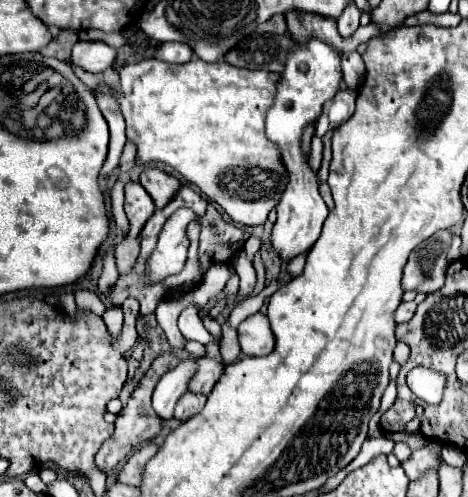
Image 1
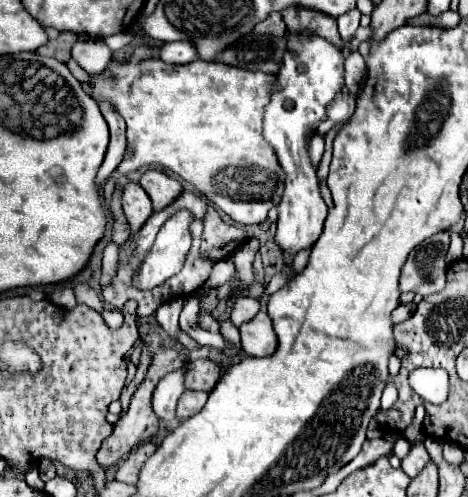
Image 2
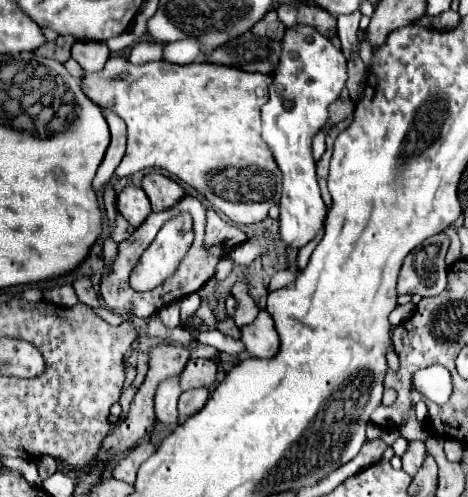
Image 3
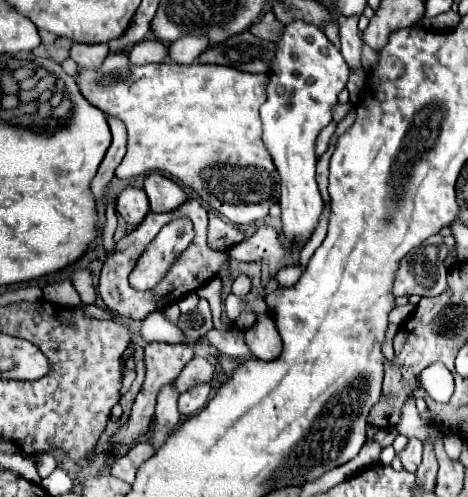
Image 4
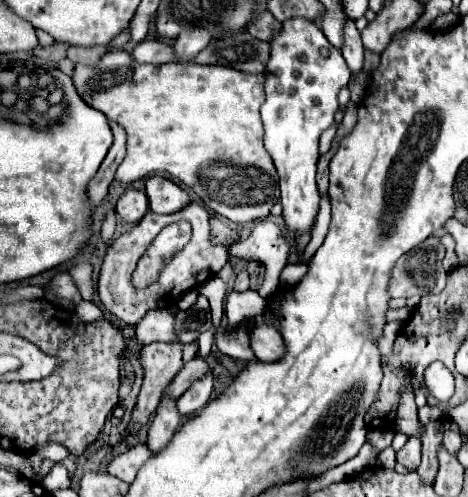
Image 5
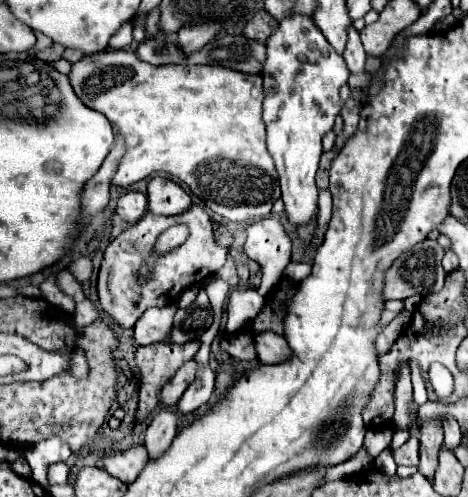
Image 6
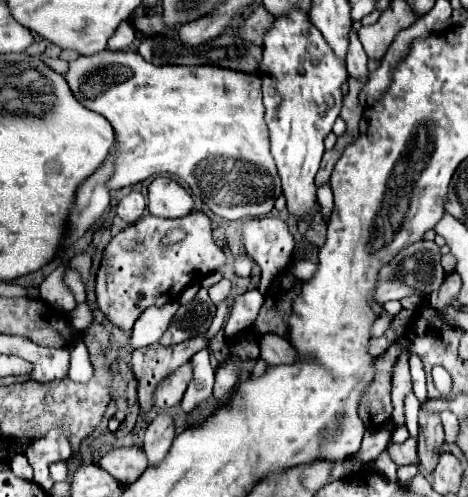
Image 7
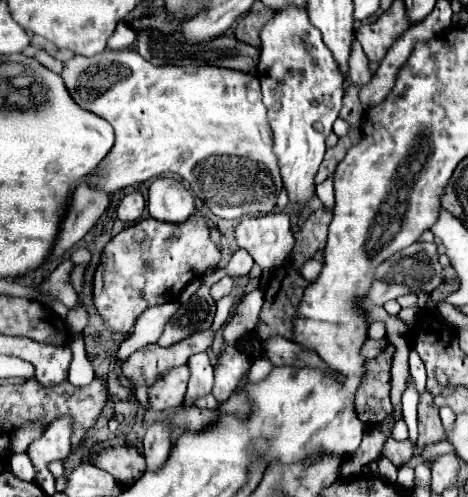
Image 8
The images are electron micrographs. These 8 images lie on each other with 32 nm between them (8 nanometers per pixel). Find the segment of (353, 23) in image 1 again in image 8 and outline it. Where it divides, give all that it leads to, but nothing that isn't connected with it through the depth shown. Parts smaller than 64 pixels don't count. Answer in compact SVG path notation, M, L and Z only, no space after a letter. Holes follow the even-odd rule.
M354 38L352 40L352 52L348 58L348 72L350 72L350 80L354 84L368 84L372 78L372 72L368 68L368 58L364 56L364 50L360 48L360 42Z

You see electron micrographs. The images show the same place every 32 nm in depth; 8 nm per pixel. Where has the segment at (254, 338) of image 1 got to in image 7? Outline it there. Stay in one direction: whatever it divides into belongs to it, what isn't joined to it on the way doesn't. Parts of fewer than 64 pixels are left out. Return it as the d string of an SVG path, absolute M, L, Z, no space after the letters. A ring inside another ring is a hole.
M268 334L260 336L260 360L268 360L268 364L292 364L296 358L296 350L288 344L286 338Z

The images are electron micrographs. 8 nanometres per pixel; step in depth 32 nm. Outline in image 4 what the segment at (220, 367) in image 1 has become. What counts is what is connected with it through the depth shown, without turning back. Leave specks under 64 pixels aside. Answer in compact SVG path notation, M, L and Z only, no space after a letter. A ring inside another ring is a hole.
M192 358L184 366L180 376L176 378L176 388L180 392L186 392L188 388L192 388L196 384L212 382L212 378L214 378L214 364L210 364L206 358Z

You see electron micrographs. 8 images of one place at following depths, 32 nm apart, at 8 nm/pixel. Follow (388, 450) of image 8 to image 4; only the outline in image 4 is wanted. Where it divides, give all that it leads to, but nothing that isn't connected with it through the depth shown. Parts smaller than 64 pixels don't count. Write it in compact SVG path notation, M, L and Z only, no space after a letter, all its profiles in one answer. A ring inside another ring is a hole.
M416 438L408 440L406 450L404 450L402 454L398 454L406 472L416 472L416 468L418 468L420 462L422 462L422 450L424 450L424 446L422 446L420 440L416 440Z

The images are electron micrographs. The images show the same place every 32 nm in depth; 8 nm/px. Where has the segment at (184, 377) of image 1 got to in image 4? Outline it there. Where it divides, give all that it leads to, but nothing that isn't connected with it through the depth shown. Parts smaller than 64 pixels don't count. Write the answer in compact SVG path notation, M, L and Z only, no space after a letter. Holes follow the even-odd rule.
M174 382L166 384L166 388L160 390L156 400L156 416L154 416L154 430L152 430L152 446L160 448L164 440L170 436L170 432L180 424L180 412L176 408L180 392L172 388Z

